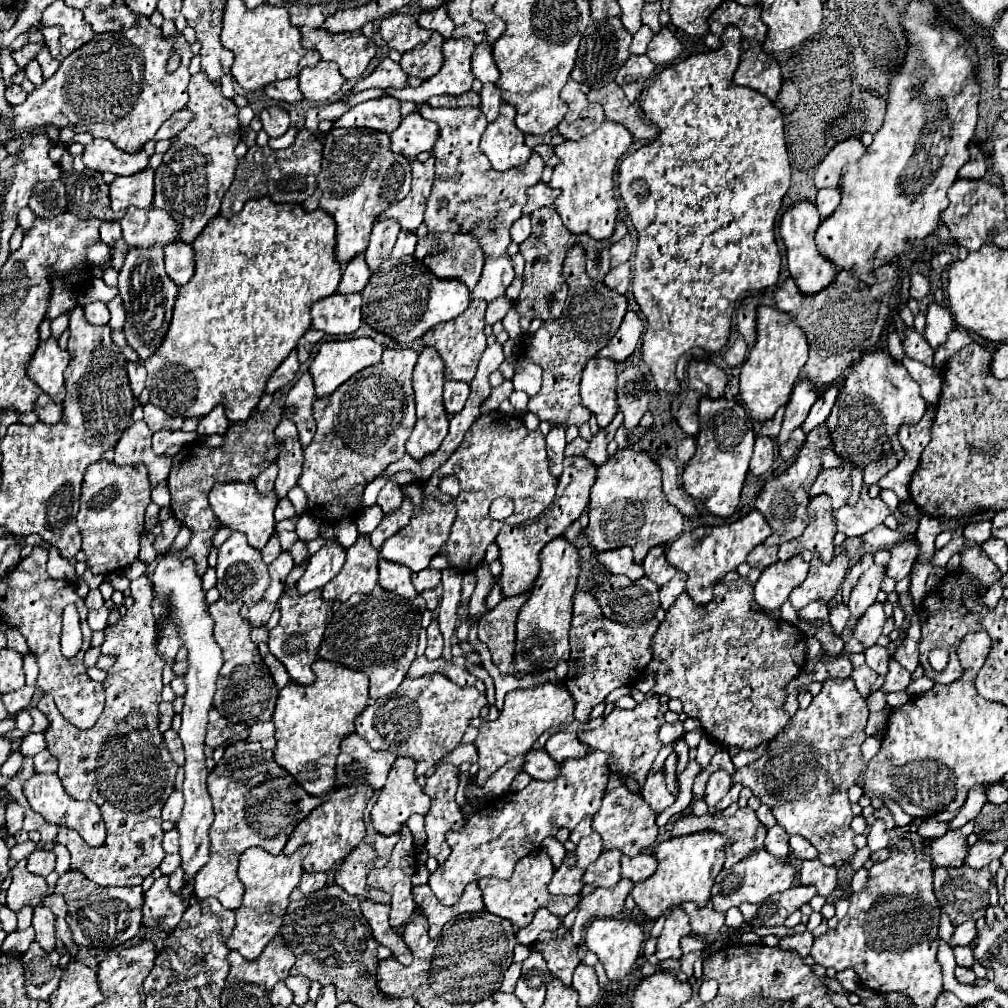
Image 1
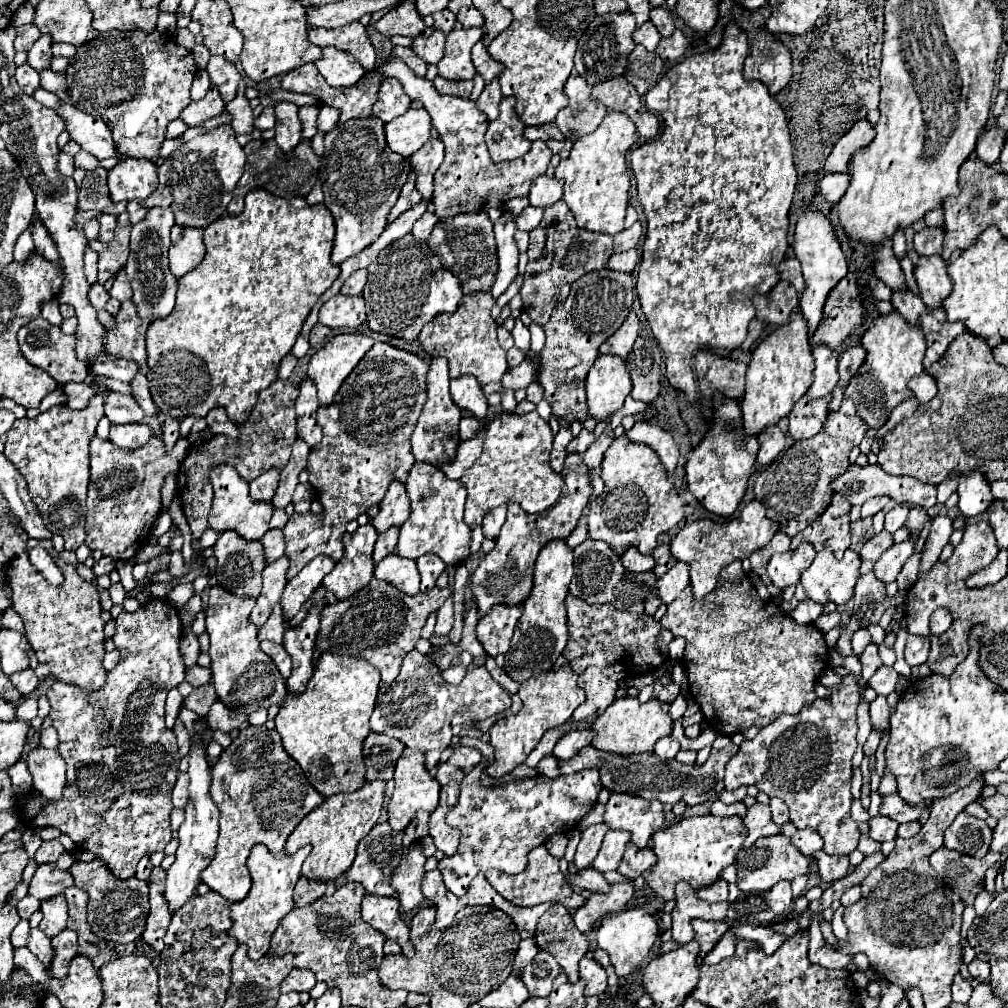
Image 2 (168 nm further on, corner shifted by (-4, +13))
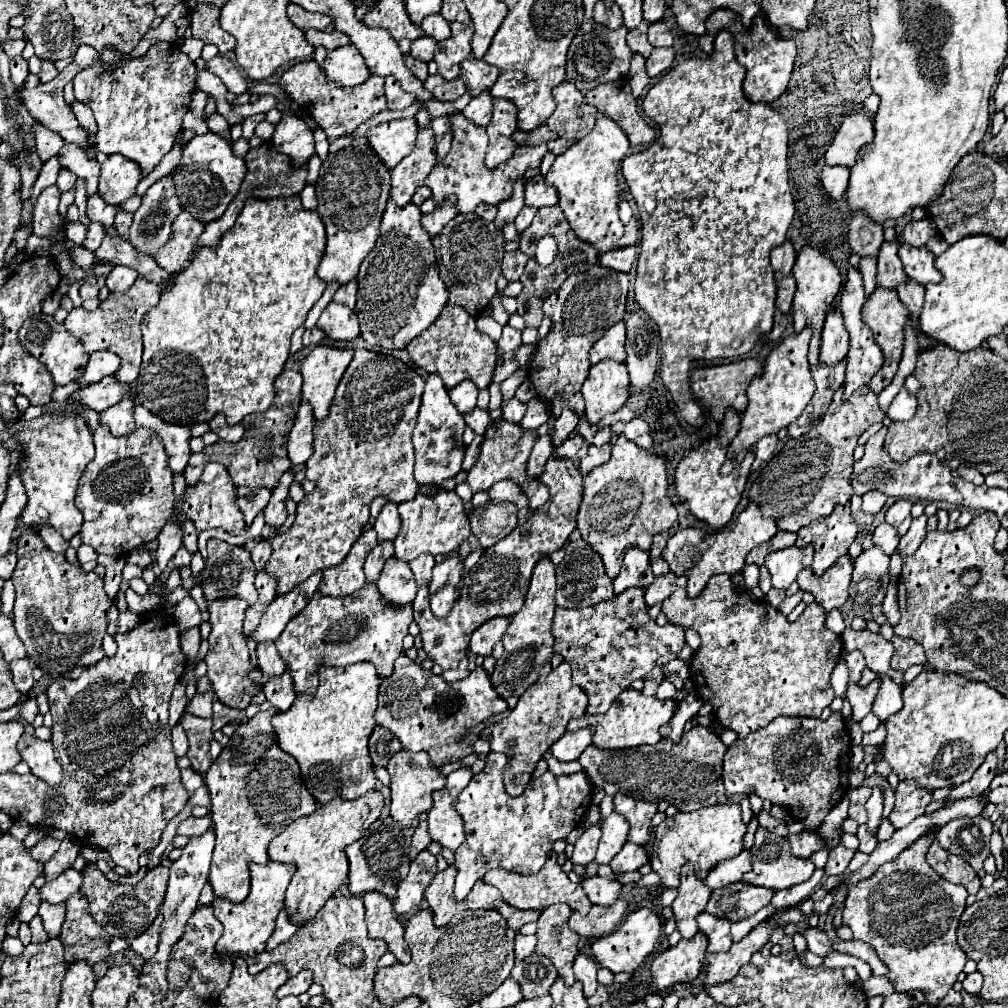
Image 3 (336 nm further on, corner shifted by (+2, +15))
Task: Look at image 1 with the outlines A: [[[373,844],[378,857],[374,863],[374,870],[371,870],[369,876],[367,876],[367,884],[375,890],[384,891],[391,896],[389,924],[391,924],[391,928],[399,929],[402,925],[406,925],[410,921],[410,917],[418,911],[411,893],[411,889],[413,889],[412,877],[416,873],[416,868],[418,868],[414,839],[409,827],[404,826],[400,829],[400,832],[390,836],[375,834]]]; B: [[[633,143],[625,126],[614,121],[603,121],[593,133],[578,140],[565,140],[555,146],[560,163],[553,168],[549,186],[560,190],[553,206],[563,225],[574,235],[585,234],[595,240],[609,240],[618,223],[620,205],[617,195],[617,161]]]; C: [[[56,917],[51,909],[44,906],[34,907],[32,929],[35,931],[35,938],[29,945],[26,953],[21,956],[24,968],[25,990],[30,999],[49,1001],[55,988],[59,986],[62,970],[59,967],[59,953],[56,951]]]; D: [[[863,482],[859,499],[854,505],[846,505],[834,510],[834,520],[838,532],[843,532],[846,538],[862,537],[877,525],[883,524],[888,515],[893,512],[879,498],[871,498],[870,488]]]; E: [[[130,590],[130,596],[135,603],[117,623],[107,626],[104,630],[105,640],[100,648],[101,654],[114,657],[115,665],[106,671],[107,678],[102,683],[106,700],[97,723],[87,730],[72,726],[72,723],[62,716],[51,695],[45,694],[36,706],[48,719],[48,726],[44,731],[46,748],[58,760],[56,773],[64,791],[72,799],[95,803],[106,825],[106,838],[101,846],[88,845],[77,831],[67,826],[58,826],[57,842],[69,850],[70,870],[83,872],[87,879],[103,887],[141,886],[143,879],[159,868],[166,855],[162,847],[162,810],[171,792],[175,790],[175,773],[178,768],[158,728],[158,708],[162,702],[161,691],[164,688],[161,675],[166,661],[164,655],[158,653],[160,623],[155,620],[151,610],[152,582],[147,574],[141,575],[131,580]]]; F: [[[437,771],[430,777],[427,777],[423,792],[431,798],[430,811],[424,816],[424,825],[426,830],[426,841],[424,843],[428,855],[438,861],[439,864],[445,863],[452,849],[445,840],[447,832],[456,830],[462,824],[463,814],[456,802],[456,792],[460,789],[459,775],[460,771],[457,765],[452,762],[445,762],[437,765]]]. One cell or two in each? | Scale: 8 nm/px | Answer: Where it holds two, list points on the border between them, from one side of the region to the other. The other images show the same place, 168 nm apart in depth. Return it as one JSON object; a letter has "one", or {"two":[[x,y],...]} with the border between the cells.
{"A":{"two":[[400,832],[399,839],[394,844],[388,860],[382,867],[375,867]]},"B":"one","C":{"two":[[33,940],[47,950],[55,950]]},"D":"one","E":"one","F":"one"}

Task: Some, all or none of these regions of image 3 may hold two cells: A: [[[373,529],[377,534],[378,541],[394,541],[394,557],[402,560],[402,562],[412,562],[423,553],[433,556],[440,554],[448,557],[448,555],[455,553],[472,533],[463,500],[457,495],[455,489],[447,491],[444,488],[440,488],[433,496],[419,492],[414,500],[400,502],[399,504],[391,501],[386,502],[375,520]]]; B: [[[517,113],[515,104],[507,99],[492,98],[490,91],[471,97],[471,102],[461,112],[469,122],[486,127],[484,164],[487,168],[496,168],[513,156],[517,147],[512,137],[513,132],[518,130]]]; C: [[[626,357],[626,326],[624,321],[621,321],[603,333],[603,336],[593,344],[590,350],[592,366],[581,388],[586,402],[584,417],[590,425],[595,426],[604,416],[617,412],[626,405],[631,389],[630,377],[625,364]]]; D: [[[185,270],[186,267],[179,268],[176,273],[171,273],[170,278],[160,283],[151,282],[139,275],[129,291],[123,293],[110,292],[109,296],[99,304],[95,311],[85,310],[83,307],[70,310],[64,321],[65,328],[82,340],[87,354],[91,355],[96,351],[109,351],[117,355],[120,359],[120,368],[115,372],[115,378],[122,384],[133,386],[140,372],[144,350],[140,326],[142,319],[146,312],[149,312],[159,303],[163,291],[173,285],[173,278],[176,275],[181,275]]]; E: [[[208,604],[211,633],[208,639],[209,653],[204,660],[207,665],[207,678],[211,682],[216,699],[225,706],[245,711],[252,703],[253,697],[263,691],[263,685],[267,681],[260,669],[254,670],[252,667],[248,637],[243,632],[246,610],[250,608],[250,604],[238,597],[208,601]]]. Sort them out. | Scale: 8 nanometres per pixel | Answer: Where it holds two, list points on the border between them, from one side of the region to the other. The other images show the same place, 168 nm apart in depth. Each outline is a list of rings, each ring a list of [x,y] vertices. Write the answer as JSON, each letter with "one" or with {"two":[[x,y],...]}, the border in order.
{"A":{"two":[[398,504],[397,511],[401,525],[394,540]]},"B":{"two":[[493,98],[491,100],[491,117],[487,126]]},"C":{"two":[[624,363],[608,358],[592,364]]},"D":"one","E":"one"}

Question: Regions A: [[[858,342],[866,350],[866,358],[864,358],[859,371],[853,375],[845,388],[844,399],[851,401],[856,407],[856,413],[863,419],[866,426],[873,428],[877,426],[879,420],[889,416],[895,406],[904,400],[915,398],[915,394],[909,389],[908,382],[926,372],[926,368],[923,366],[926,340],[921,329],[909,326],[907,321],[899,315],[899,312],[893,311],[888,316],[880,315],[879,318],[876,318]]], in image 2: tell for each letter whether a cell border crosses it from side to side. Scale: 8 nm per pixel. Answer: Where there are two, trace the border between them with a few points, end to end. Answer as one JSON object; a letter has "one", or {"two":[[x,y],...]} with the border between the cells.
{"A":"one"}

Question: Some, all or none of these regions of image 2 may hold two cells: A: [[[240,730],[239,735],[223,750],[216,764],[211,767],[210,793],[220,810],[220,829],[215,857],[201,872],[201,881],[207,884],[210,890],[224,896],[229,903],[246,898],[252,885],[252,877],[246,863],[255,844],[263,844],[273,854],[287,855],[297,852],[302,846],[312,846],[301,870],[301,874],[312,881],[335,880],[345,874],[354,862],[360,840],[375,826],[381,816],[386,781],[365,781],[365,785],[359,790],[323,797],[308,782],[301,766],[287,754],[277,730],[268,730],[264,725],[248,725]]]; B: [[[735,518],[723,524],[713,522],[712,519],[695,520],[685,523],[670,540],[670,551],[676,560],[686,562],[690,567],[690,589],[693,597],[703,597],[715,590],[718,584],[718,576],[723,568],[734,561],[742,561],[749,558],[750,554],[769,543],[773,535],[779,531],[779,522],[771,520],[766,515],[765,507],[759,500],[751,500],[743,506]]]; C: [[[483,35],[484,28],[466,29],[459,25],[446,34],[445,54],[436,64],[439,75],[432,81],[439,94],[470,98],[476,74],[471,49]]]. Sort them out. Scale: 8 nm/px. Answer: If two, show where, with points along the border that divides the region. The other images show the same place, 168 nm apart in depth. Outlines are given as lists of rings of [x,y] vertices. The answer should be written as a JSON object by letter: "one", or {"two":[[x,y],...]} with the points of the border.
{"A":{"two":[[325,797],[286,837],[283,848],[284,852]]},"B":"one","C":{"two":[[438,76],[441,75],[447,79],[456,80],[471,79]]}}

